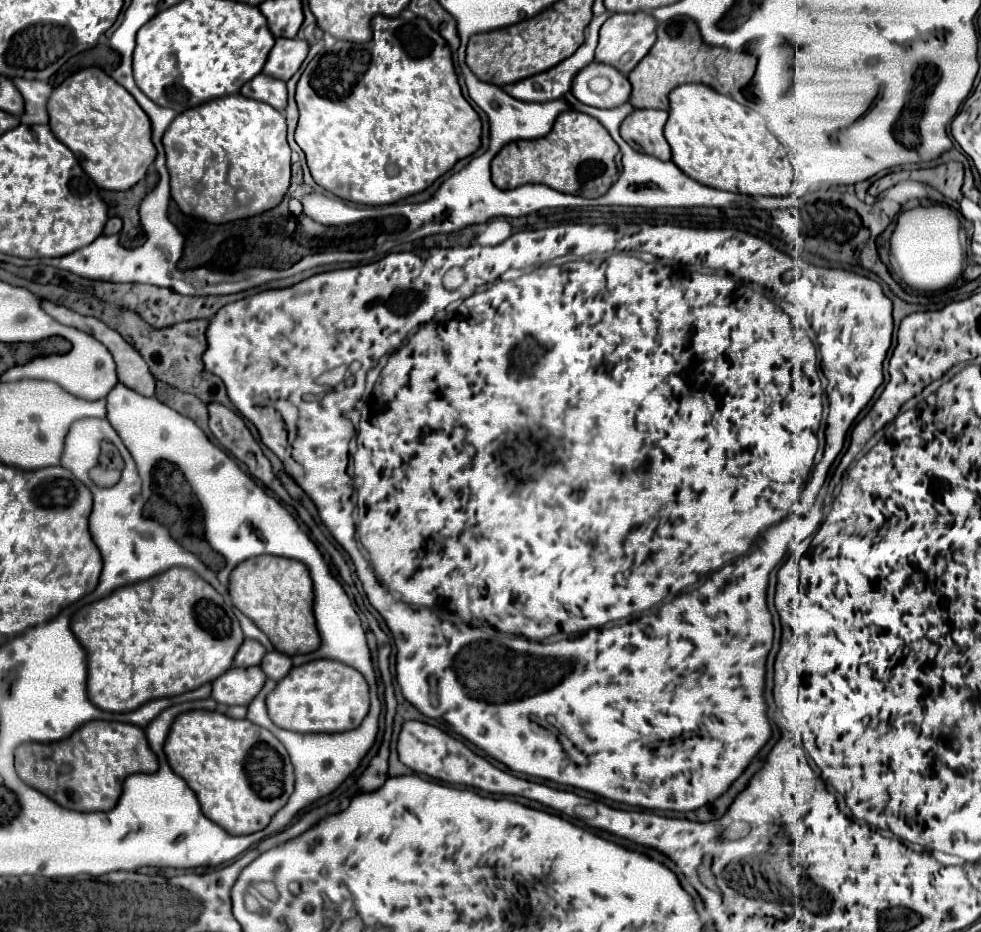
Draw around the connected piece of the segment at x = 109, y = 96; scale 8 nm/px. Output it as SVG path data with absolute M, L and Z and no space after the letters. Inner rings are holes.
M86 67L64 79L48 99L48 115L56 139L80 157L82 169L102 189L130 189L146 175L156 157L148 115L124 87L98 67Z

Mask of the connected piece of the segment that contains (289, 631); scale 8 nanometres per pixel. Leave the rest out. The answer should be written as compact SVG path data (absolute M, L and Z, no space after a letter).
M260 555L240 563L230 575L230 599L258 629L262 629L274 647L284 655L306 655L320 647L320 633L314 619L314 589L310 571L304 563L276 555Z

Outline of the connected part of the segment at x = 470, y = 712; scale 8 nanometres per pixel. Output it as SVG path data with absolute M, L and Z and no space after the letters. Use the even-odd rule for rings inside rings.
M560 223L560 225L556 225L556 227L548 227L548 229L538 229L538 231L520 231L520 232L516 232L516 233L514 233L514 235L512 235L512 237L508 237L508 239L506 239L506 241L504 241L504 243L500 243L500 245L496 245L496 247L484 247L484 245L470 245L470 247L466 247L466 249L464 249L464 247L453 247L453 248L456 248L456 249L449 249L449 248L446 248L446 249L443 249L443 248L440 248L440 247L434 247L434 248L433 248L433 249L430 249L430 251L424 251L424 253L420 253L420 255L418 255L418 253L415 253L415 252L413 252L413 251L408 251L408 252L407 252L407 251L404 251L404 252L392 252L392 253L389 253L389 254L388 254L388 255L386 255L386 257L384 257L384 259L380 259L380 261L376 261L376 263L370 263L370 265L360 265L360 267L350 267L350 269L338 269L338 271L326 271L326 273L318 273L318 275L312 275L312 277L310 277L310 279L304 279L304 281L300 281L300 283L296 283L296 285L292 285L292 287L286 287L286 289L272 289L272 291L262 291L262 293L256 293L256 295L252 295L252 297L246 297L246 299L240 299L240 301L236 301L236 303L230 303L230 305L226 305L226 307L224 307L224 309L220 309L220 311L218 311L218 313L216 313L216 315L214 315L214 319L212 319L212 321L210 321L210 325L208 325L208 331L206 331L206 335L208 335L208 349L206 349L206 353L204 353L204 357L202 357L202 359L204 359L204 365L206 365L206 371L210 371L210 373L214 373L214 375L218 375L218 377L220 377L220 379L222 379L222 381L224 381L224 385L226 385L226 389L228 389L228 397L230 397L230 399L232 399L232 403L234 403L234 405L236 405L236 409L238 409L238 411L240 411L240 413L242 413L242 415L244 415L244 417L246 417L246 419L248 419L248 421L252 421L252 423L254 423L254 425L256 425L256 429L258 429L258 431L260 431L260 437L262 437L262 443L264 443L264 445L266 445L266 447L268 447L268 449L270 449L270 451L274 451L274 453L276 453L276 455L278 455L278 457L280 457L280 459L282 459L282 463L284 463L284 467L286 467L286 471L288 471L288 473L290 473L290 477L292 477L292 479L294 479L294 481L296 481L296 483L298 483L298 485L300 485L300 487L302 487L302 489L304 489L304 491L306 491L306 495L308 495L308 497L310 497L310 499L312 499L312 501L314 501L314 505L316 505L316 507L318 507L318 513L320 513L320 519L322 519L322 523L324 523L324 525L326 525L326 527L328 527L328 529L330 529L330 533L332 533L332 537L334 537L334 539L336 539L336 541L338 541L338 543L340 543L340 545L342 545L342 547L344 547L344 549L346 549L346 553L348 553L348 555L349 555L349 556L350 556L350 558L351 558L351 560L352 560L352 562L353 562L353 564L354 564L354 566L355 566L355 571L356 571L356 575L358 575L358 579L359 579L359 580L360 580L360 581L362 581L362 587L363 587L363 589L364 589L364 592L365 592L365 594L366 594L366 595L368 595L368 601L370 601L370 605L372 605L372 607L374 607L374 609L376 609L376 611L378 611L378 613L380 613L380 615L382 615L382 617L384 617L384 621L386 621L386 623L388 623L388 627L390 627L390 631L392 631L392 635L394 635L394 641L396 641L396 647L398 647L398 655L396 655L396 679L398 679L398 685L400 685L400 689L402 689L402 695L404 695L404 697L406 697L406 701L410 701L410 703L412 703L412 705L414 705L414 707L416 707L416 709L420 709L420 713L424 713L424 715L426 715L426 717L434 717L434 719L436 719L436 717L442 717L442 719L444 719L444 721L446 721L446 723L448 723L448 725L450 725L450 727L452 727L452 729L454 729L454 731L456 731L456 733L458 733L458 735L462 735L462 737L464 737L464 739L468 739L468 741L470 741L470 743L474 743L474 745L476 745L476 747L480 747L480 749L482 749L482 751L484 751L484 753L486 753L486 755L490 755L490 757L494 757L494 759L496 759L496 761L500 761L500 763L504 763L504 765L506 765L506 767L508 767L508 769L512 769L512 771L514 771L514 773L524 773L524 775L532 775L532 777L540 777L540 779L548 779L548 781L554 781L554 783L560 783L560 785L568 785L568 787L576 787L576 789L584 789L584 791L590 791L590 793L594 793L594 795L600 795L600 797L606 797L606 799L610 799L610 801L618 801L618 803L625 803L625 804L628 804L628 805L631 805L631 806L635 806L635 807L639 807L639 808L641 808L641 809L644 809L644 810L660 810L660 811L692 811L692 809L698 809L698 807L702 807L702 805L706 805L706 803L712 803L712 801L714 801L714 799L718 799L718 797L720 797L720 795L722 795L722 793L724 793L724 791L726 791L726 789L728 789L728 787L730 787L730 785L732 785L732 781L734 781L734 779L736 779L736 777L740 777L740 775L742 775L742 771L744 771L744 769L746 769L746 767L748 767L748 763L750 763L750 761L752 761L752 759L754 759L754 755L756 755L756 753L758 753L758 751L760 751L760 749L762 749L762 747L764 747L764 743L766 743L766 741L768 741L768 739L770 739L770 723L768 723L768 717L766 717L766 703L764 703L764 697L762 697L762 695L764 695L764 673L766 673L766 655L768 655L768 651L770 651L770 647L772 647L772 633L774 633L774 629L772 629L772 615L770 615L770 613L768 613L768 607L766 607L766 587L768 587L768 575L770 575L770 571L772 571L772 569L774 569L774 567L776 567L776 565L778 565L778 563L780 563L780 561L781 561L781 560L782 560L782 559L783 559L783 557L784 557L784 556L785 556L785 555L786 555L786 554L787 554L787 549L788 549L788 546L792 546L792 544L791 544L791 543L792 543L792 542L793 542L793 538L794 538L794 542L802 542L802 541L803 541L803 540L805 540L805 539L806 539L806 538L807 538L807 537L809 537L809 536L811 536L811 535L812 535L812 534L814 534L814 533L815 533L815 532L816 532L816 530L817 530L817 529L818 529L818 528L819 528L819 527L820 527L820 525L821 525L821 523L822 523L822 521L823 521L823 516L822 516L822 511L819 511L819 510L818 510L818 509L820 509L820 507L819 507L819 505L814 505L814 504L815 504L815 502L816 502L816 497L817 497L817 495L818 495L818 493L819 493L819 491L820 491L820 489L821 489L821 487L822 487L822 486L823 486L823 484L824 484L824 483L825 483L825 482L826 482L826 480L827 480L827 478L828 478L828 474L829 474L829 470L830 470L830 467L831 467L831 466L832 466L832 463L834 463L834 459L836 459L836 457L838 457L838 453L840 453L840 451L842 451L842 445L844 445L844 437L846 437L846 433L848 433L848 429L850 429L850 425L852 425L852 421L854 421L854 419L856 419L856 417L858 417L858 413L860 413L860 411L862 411L862 409L864 409L864 407L866 407L866 403L868 403L868 401L870 401L870 399L872 399L872 395L874 395L874 391L876 391L876 389L878 389L878 387L880 387L880 385L882 385L882 381L884 381L884 373L882 373L882 363L884 363L884 359L886 359L886 353L888 353L888 349L890 349L890 341L892 341L892 329L894 329L894 323L892 323L892 303L890 303L890 299L888 299L888 297L884 297L884 293L882 293L882 287L880 287L880 285L878 285L878 283L876 283L876 281L872 281L872 279L868 279L868 277L862 277L862 275L856 275L856 273L850 273L850 271L844 271L844 269L826 269L826 267L814 267L814 265L810 265L810 263L806 263L806 261L800 261L800 265L798 265L798 261L796 261L796 259L792 259L792 257L790 257L790 255L786 255L786 253L780 253L780 251L778 251L778 249L774 249L774 247L772 247L772 245L770 245L770 243L766 243L766 241L762 241L762 239L758 239L758 237L752 237L752 235L748 235L748 233L742 233L742 231L736 231L736 229L722 229L722 231L720 231L720 229L704 229L704 231L698 231L698 229L682 229L682 226L677 226L677 225L674 225L674 224L670 224L670 223L667 223L667 224L663 224L663 225L654 225L654 226L653 226L653 225L649 225L649 224L641 224L641 225L640 225L640 224L633 224L633 223L625 223L625 224L621 224L621 225L619 225L619 226L614 226L614 225L589 225L589 224L586 224L586 223L584 223L584 224L573 224L573 223ZM662 257L666 257L666 259L676 259L676 263L678 263L678 265L684 265L684 267L668 267L668 265L662 265L662 263L658 263L658 262L659 262L659 259L662 259ZM698 265L700 265L700 267L708 267L708 269L714 269L714 271L724 271L724 273L726 273L726 275L718 275L718 273L698 273L698 271L692 271L692 269L690 269L690 267L698 267ZM790 273L796 273L796 277L808 277L808 280L803 280L803 281L802 281L802 283L803 283L803 290L801 290L801 292L799 292L799 291L800 291L800 289L801 289L801 288L802 288L802 286L799 286L799 283L798 283L798 292L795 292L795 294L793 294L793 295L791 295L791 296L790 296L790 301L791 301L791 300L792 300L792 299L793 299L793 300L797 300L797 301L798 301L798 303L794 303L794 302L779 302L779 303L778 303L778 305L776 305L776 303L774 303L774 301L772 301L772 299L770 299L770 297L768 297L768 295L764 295L764 293L762 293L762 289L760 289L760 287L756 287L756 285L752 285L752 283L758 283L758 285L762 285L762 287L766 287L766 289L768 289L768 287L770 287L770 291L778 291L778 293L788 293L788 287L790 287L790 285L786 285L786 283L784 283L784 281L782 281L782 277L784 277L784 275L790 275ZM454 279L456 279L456 282L457 282L457 283L459 283L459 284L460 284L460 283L461 283L461 285L460 285L460 287L458 287L458 289L454 289L454 291L448 291L448 287L451 287L451 284L452 284L452 281L454 281ZM456 299L461 299L461 300L460 300L460 301L459 301L459 302L458 302L458 304L457 304L457 305L458 305L458 309L456 309L456 310L454 310L454 311L453 311L453 313L454 313L454 314L451 314L451 312L449 312L449 305L450 305L450 303L454 303L454 302L455 302L455 301L456 301ZM420 323L428 323L428 325L422 325L422 327L420 327L420 329L418 329L418 331L416 331L416 333L414 333L414 335L410 335L410 339L408 339L408 343L406 343L406 345L404 345L404 347L400 347L400 343L402 343L402 341L404 341L404 337L406 337L406 335L408 335L408 334L409 334L409 333L410 333L410 332L411 332L411 331L413 331L413 329L416 329L416 328L417 328L417 327L419 327L419 325L420 325ZM388 351L390 351L390 353L392 353L392 351L394 351L394 353L392 353L392 355L390 355L390 359L388 359L388 357L387 357L387 355L385 355L385 356L383 356L383 357L382 357L382 355L384 355L384 353L388 353ZM814 355L820 355L820 356L819 356L819 358L820 358L820 368L821 368L821 370L822 370L822 373L824 373L824 375L826 375L826 379L828 379L828 387L826 387L826 397L828 397L828 419L826 419L826 445L824 445L824 447L825 447L825 448L824 448L824 453L823 453L823 457L822 457L822 459L821 459L821 461L820 461L820 462L819 462L819 463L817 463L817 464L815 464L815 465L814 465L814 467L813 467L813 470L812 470L812 463L814 463L814 455L816 455L816 451L818 451L818 437L816 437L816 433L818 433L818 429L820 429L820 421L822 421L822 387L820 387L820 379L818 379L818 371L816 371L816 367L814 367ZM348 368L349 368L349 371L350 371L350 372L351 372L351 374L352 374L352 376L353 376L353 378L354 378L354 383L353 383L353 384L352 384L352 386L351 386L351 387L349 387L349 385L348 385L348 381L347 381L347 380L346 380L346 379L348 379ZM328 387L332 387L332 389L336 389L336 391L340 391L340 395L346 395L346 397L340 397L340 399L344 399L344 401L346 401L346 411L322 411L322 407L320 407L320 401L322 401L322 399L324 399L324 397L326 397L326 393L328 393ZM362 397L363 397L363 398L364 398L364 399L365 399L365 400L366 400L366 401L368 401L368 400L369 400L369 399L370 399L370 401L368 401L368 415L366 415L366 419L362 419L362 423L360 423L360 433L358 433L358 451L356 451L356 455L354 455L354 473L356 473L356 475L354 475L354 485L356 485L356 493L358 493L358 511L360 511L360 518L359 518L359 521L355 521L355 519L354 519L354 518L353 518L353 516L352 516L352 513L353 513L353 512L354 512L354 505L352 505L352 499L350 499L350 497L352 497L352 491L354 491L354 487L352 487L352 477L350 477L350 475L348 475L348 473L347 473L347 472L346 472L346 471L347 471L347 467L348 467L348 463L349 463L349 460L350 460L350 457L351 457L351 454L350 454L350 451L349 451L349 443L350 443L350 439L352 439L352 437L354 437L354 427L355 427L355 429L356 429L356 432L357 432L357 431L359 431L359 425L358 425L358 424L359 424L359 421L360 421L360 408L359 408L359 409L357 409L357 408L353 408L353 409L352 409L352 407L348 407L348 405L350 405L350 403L352 403L352 401L356 401L356 402L357 402L357 401L358 401L358 400L359 400L359 399L361 399L361 398L362 398ZM270 399L288 399L288 401L292 401L292 403L294 403L294 405L296 405L296 407L300 407L300 419L298 419L298 437L296 437L296 439L294 439L294 443L292 443L292 445L290 445L290 459L286 459L286 457L288 457L288 431L286 431L286 425L284 425L284 421L282 421L282 417L280 417L280 413L278 413L278 411L276 411L276 409L274 409L274 407L270 407L270 405L268 405L268 401L270 401ZM790 507L791 507L791 508L806 508L806 515L805 515L805 516L799 516L799 515L796 515L796 514L794 514L794 513L793 513L793 512L791 512L791 511L790 511ZM790 515L794 515L794 525L796 525L796 527L794 527L794 535L792 535L792 533L790 533L790 535L788 535L788 533L770 533L770 535L766 535L766 533L764 533L764 531L766 531L766 529L768 529L768 527L770 527L770 525L774 525L774 523L778 523L778 521L782 521L782 519L784 519L784 517L790 517ZM710 571L716 571L716 573L714 573L714 575L712 575L712 577L710 577L710 579L708 579L708 581L706 581L706 583L704 583L704 585L702 585L702 587L698 587L698 589L694 589L694 591L690 591L690 593L684 593L684 595L678 595L678 597L674 597L674 599L672 599L672 601L668 601L668 603L664 603L664 605L660 605L660 607L658 607L658 609L656 609L656 611L652 611L652 613L648 613L648 615L640 615L640 617L636 617L636 619L632 619L632 621L628 621L628 623L622 623L622 625L612 625L612 627L604 627L604 629L598 629L598 627L602 627L602 625L606 625L606 623L608 623L608 621L618 621L618 619L624 619L624 617L628 617L628 615L632 615L632 613L638 613L638 611L644 611L644 609L650 609L650 607L652 607L652 605L656 605L656 603L662 603L662 601L664 601L664 599L666 599L666 597L668 597L668 595L674 595L674 593L678 593L678 591L682 591L682 589L684 589L684 587L688 587L688 585L694 585L694 583L696 583L696 581L698 581L698 579L700 579L700 577L702 577L702 575L706 575L706 573L710 573ZM444 609L446 609L446 613L448 613L448 615L456 615L456 617L460 617L460 623L458 623L458 625L456 625L456 623L452 623L452 621L446 621L446 619L440 619L440 615L438 615L438 613L440 613L440 611L442 611L442 613L444 613ZM563 631L564 631L564 633L565 633L565 634L567 634L567 635L568 635L568 639L564 639L564 641L556 641L556 643L542 643L542 640L543 640L543 639L545 639L545 638L546 638L546 637L548 637L548 636L551 636L551 635L555 635L555 634L557 634L557 633L560 633L560 632L562 632L562 633L563 633ZM432 695L434 695L434 697L436 697L436 701L438 701L438 705L436 705L436 709L434 709L434 707L432 707L432 705L430 705L430 697L432 697ZM558 733L562 733L562 735L566 735L566 737L568 737L568 739L570 739L570 741L572 741L572 743L574 743L574 747L576 747L576 749L580 749L580 751L582 751L582 753L584 753L584 755L586 755L586 757L588 757L588 765L584 765L584 767L580 767L580 765L576 765L576 763L574 763L574 761L570 761L570 759L568 759L568 757L566 757L566 753L564 753L564 749L562 749L562 743L560 743L560 739L558 739Z

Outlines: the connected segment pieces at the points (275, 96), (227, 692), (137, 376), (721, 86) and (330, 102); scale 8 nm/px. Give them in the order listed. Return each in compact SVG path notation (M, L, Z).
M260 73L254 79L250 79L248 83L244 83L240 93L244 97L268 103L276 111L284 111L284 107L286 107L286 83L280 79L268 77L264 73Z
M260 667L230 669L212 683L212 699L224 705L248 705L264 687L266 675Z
M40 299L40 307L42 307L52 319L56 319L56 321L68 325L68 327L76 327L76 329L80 329L80 331L92 335L94 339L98 339L98 341L112 353L112 357L114 357L114 361L116 361L116 365L118 365L118 379L120 379L120 383L124 383L126 387L130 387L132 391L136 391L136 393L140 393L140 395L146 395L146 397L154 395L154 389L156 389L154 383L156 383L156 381L154 381L154 377L152 377L148 365L142 361L140 353L136 353L136 349L132 349L132 345L128 345L128 343L120 337L120 333L116 333L114 329L110 329L108 325L104 325L104 323L102 323L100 319L96 319L96 317L78 315L78 313L74 313L72 309L62 307L62 305L56 305L56 303L48 301L48 299Z
M676 17L672 21L658 23L658 41L650 49L648 57L636 65L628 75L632 83L630 105L634 109L664 109L668 111L668 93L684 83L706 83L718 93L732 95L744 89L756 71L756 57L748 53L728 51L724 47L704 45L696 23L690 17Z
M376 15L372 19L372 29L374 37L368 43L348 43L340 41L340 51L328 51L316 55L304 69L298 87L296 87L296 105L300 111L298 127L296 127L296 143L306 155L308 169L314 177L314 181L324 187L326 191L338 195L344 201L352 203L362 203L362 205L388 205L402 201L414 193L420 193L428 189L438 177L442 177L446 171L450 171L460 159L470 157L478 147L480 147L480 135L482 135L482 125L478 113L470 107L470 103L462 97L462 89L458 85L458 77L452 65L452 55L450 47L444 41L440 33L436 33L426 19L404 19L404 17L384 17Z

